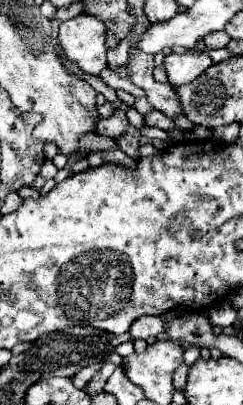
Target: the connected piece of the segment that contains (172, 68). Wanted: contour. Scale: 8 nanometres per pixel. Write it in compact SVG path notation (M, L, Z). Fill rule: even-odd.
M200 52L200 54L170 54L170 56L164 58L164 70L166 70L168 82L172 86L190 84L210 66L212 66L212 60L208 58L206 52Z

